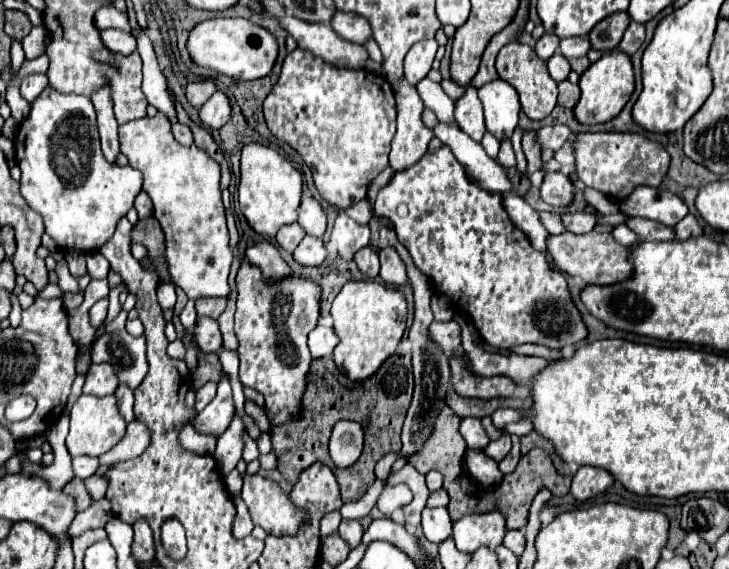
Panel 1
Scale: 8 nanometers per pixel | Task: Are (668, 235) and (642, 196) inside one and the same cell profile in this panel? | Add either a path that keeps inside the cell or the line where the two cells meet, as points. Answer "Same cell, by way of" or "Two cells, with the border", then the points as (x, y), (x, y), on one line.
Two cells, with the border (629, 218), (642, 217), (645, 219), (658, 221), (659, 223), (664, 223), (665, 225), (667, 225), (667, 227), (673, 228)

